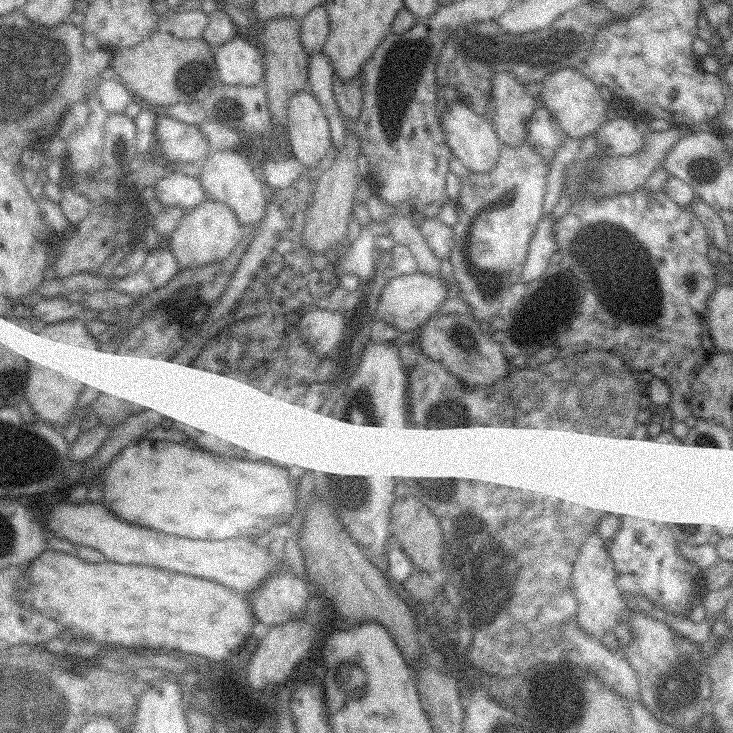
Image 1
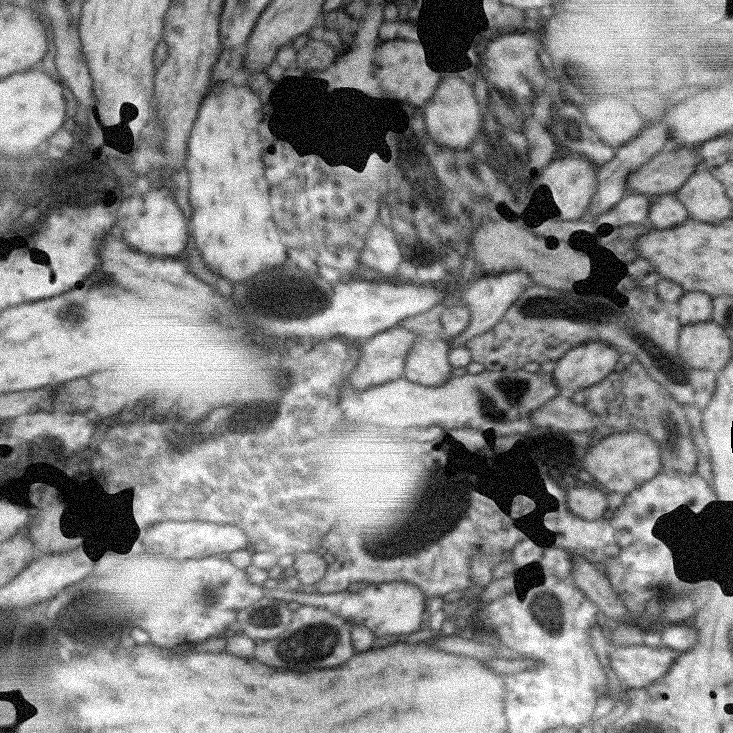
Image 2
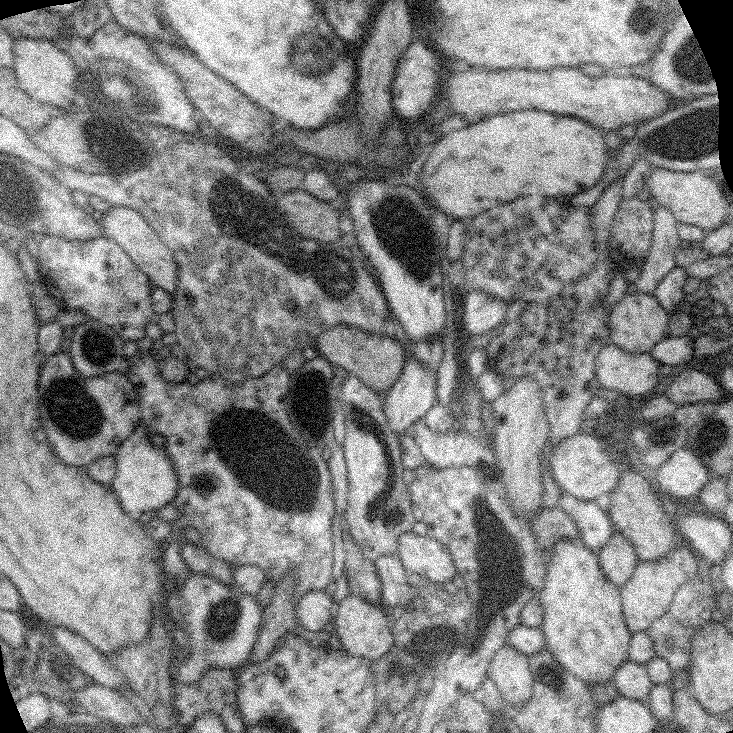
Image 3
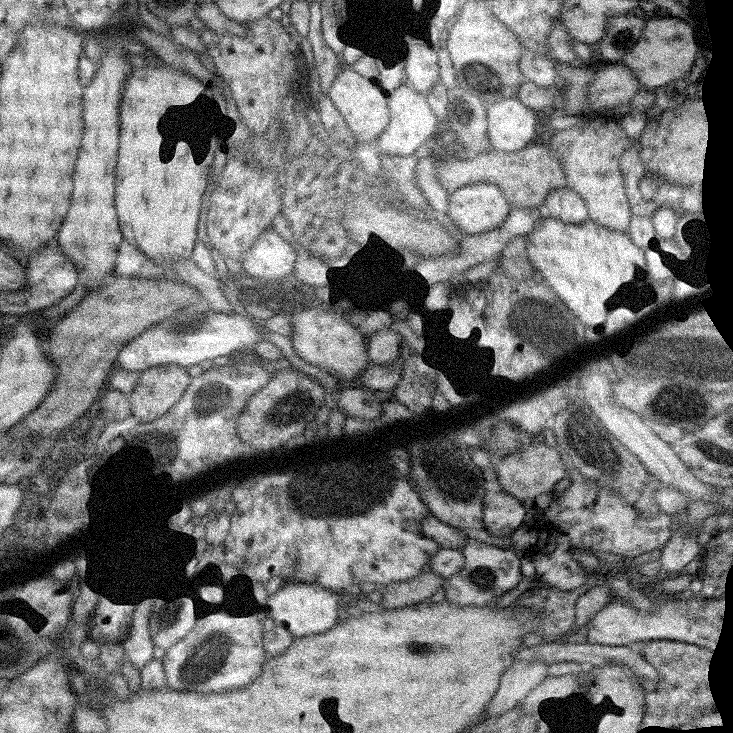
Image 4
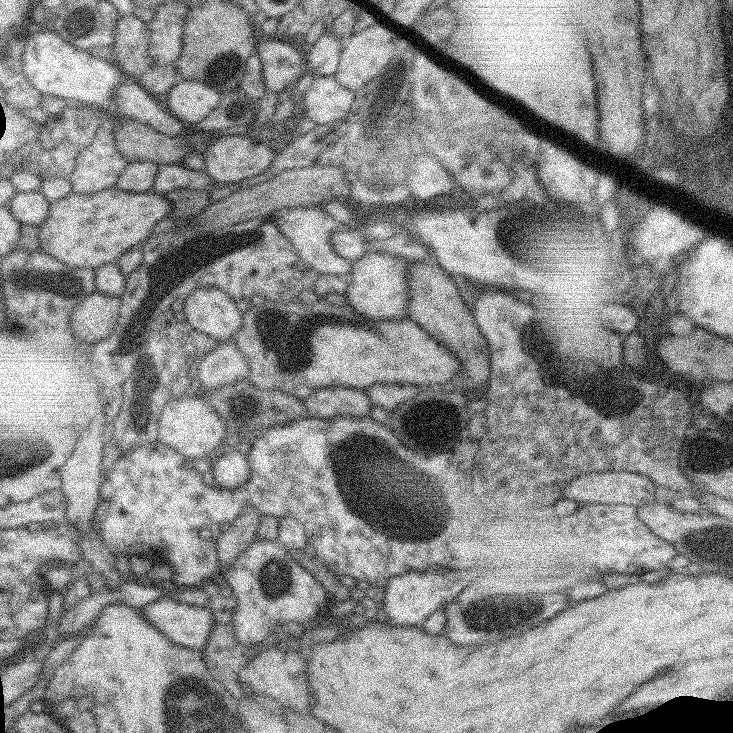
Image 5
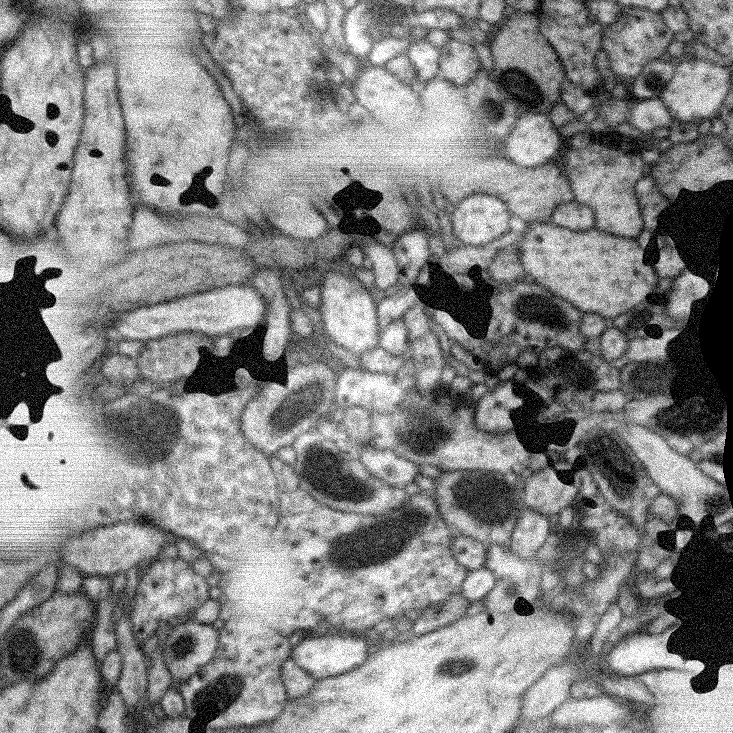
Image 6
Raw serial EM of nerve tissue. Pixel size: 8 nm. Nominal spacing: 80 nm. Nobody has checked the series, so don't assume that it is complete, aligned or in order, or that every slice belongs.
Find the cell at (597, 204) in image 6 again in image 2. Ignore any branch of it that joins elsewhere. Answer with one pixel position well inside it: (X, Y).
(704, 194)

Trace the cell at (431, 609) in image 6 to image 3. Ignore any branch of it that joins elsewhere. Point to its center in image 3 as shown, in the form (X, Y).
(194, 555)

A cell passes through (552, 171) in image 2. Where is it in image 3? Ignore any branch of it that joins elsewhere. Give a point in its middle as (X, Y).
(586, 469)

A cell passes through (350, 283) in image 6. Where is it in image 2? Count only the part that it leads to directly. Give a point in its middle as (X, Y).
(426, 365)

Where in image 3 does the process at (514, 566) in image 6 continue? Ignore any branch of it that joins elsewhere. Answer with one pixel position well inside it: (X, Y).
(224, 630)

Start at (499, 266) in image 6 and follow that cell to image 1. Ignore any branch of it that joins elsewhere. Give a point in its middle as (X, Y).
(350, 98)

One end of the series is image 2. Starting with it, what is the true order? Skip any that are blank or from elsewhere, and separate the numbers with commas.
2, 5, 3, 1, 4, 6

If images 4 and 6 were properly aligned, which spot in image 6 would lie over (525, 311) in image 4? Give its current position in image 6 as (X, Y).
(520, 303)

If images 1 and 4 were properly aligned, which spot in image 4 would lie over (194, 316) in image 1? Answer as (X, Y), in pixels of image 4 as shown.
(289, 112)

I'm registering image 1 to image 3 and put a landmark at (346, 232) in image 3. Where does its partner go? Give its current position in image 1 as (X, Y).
(400, 502)

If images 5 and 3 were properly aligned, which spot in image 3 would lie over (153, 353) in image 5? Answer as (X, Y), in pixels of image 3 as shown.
(444, 631)

